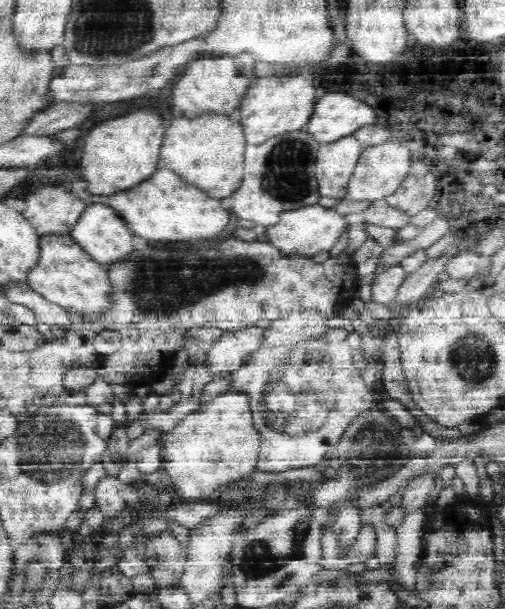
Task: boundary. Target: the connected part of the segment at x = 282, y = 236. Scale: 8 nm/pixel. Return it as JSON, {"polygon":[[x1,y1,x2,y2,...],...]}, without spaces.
{"polygon":[[314,204,282,212,278,224,266,228,266,236,270,243,284,253,295,253,311,258,322,250,329,251,349,227,346,214,340,214,334,207,325,208,320,204]]}

